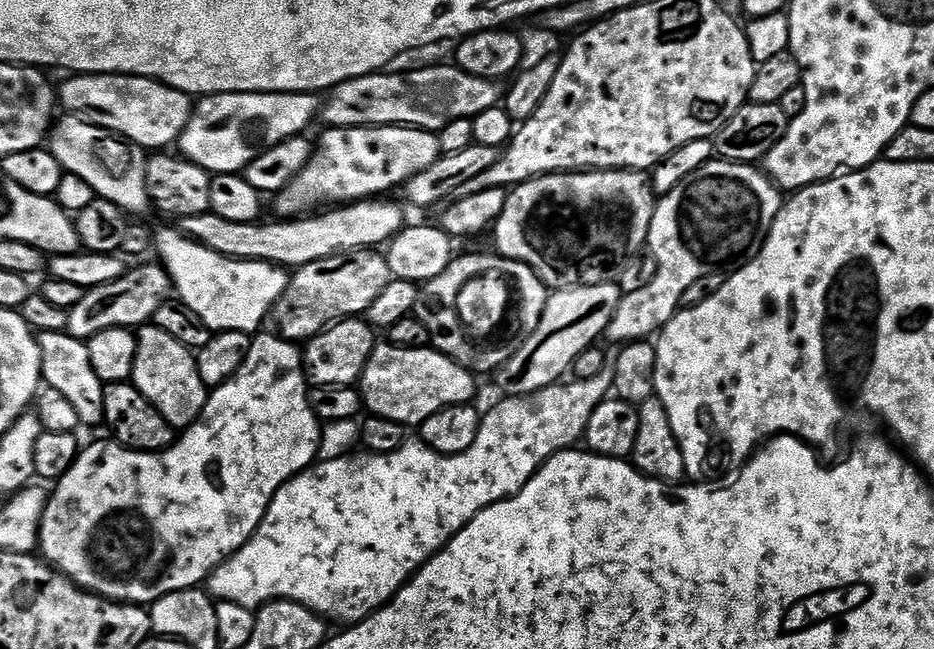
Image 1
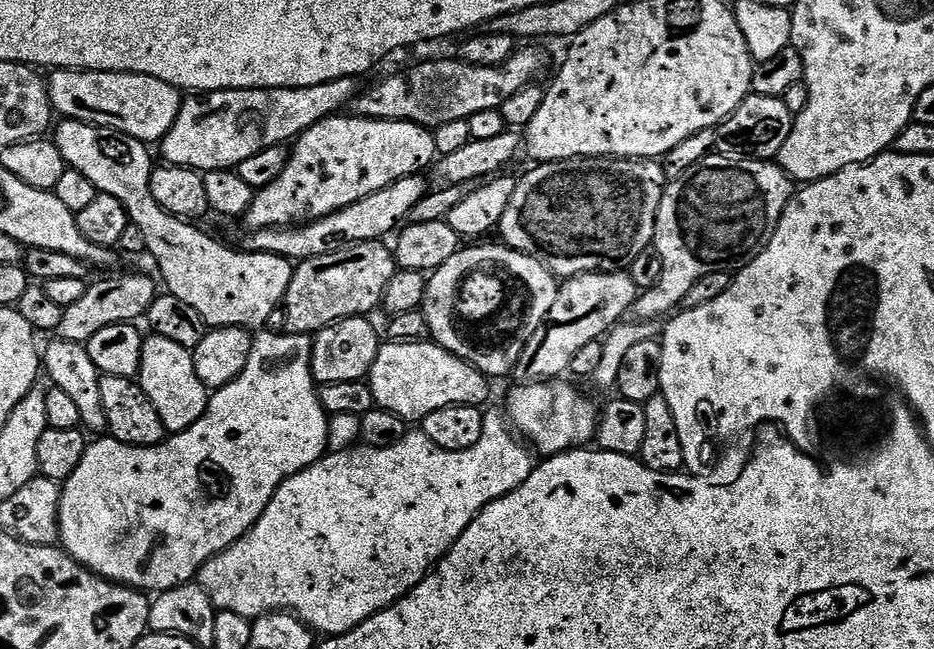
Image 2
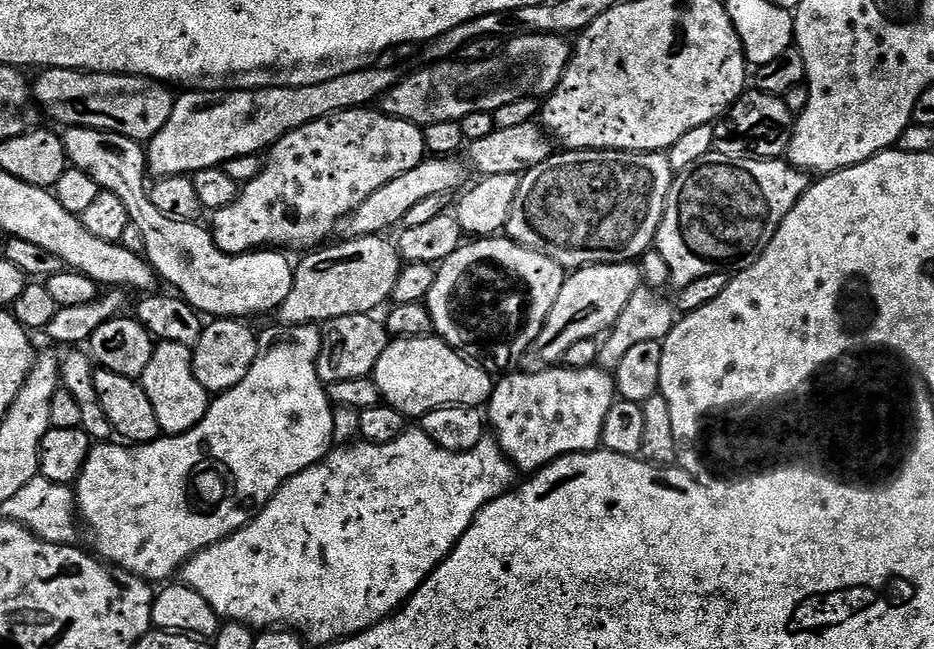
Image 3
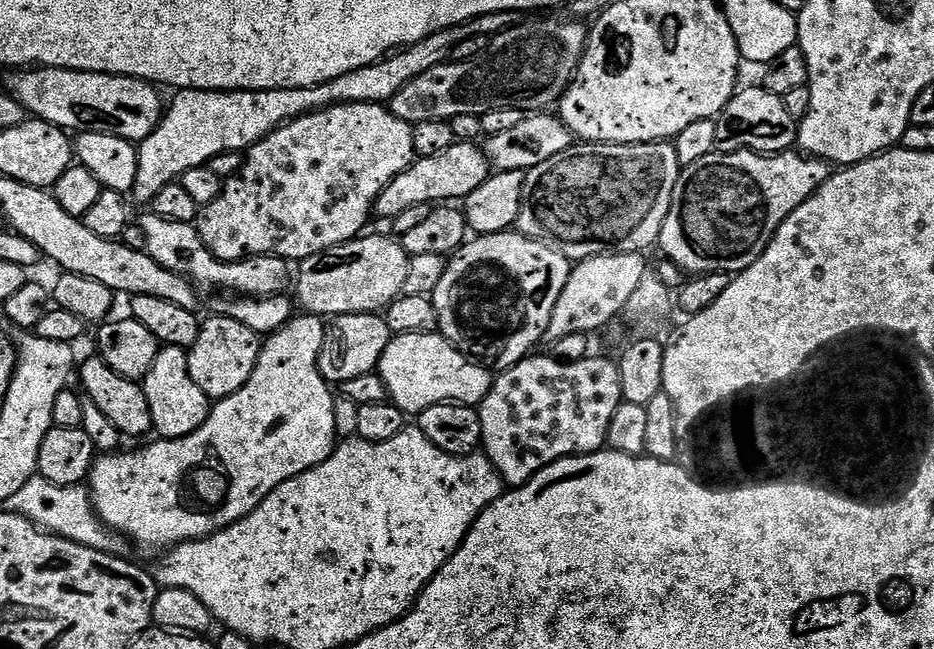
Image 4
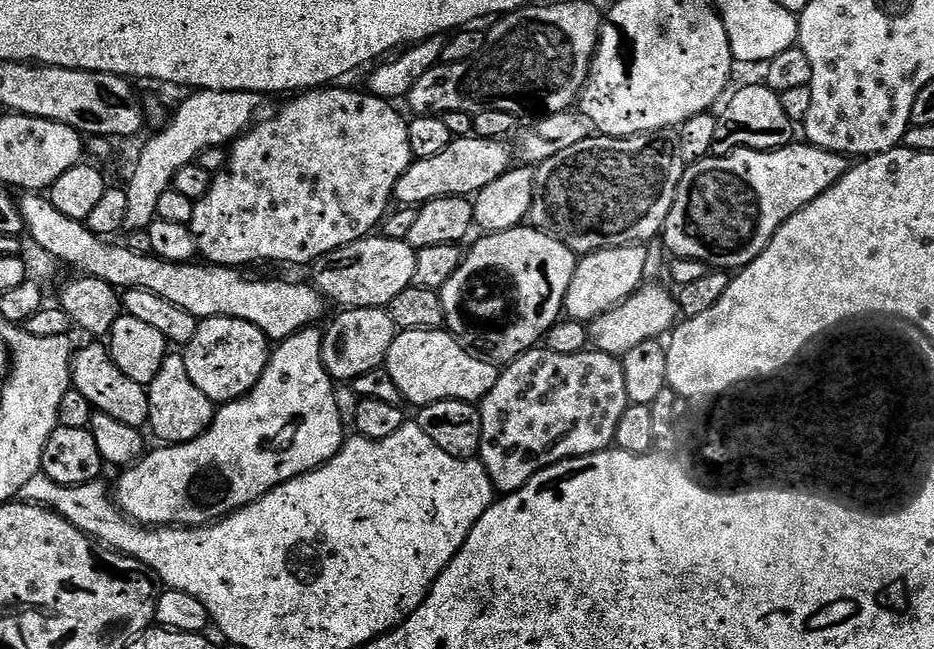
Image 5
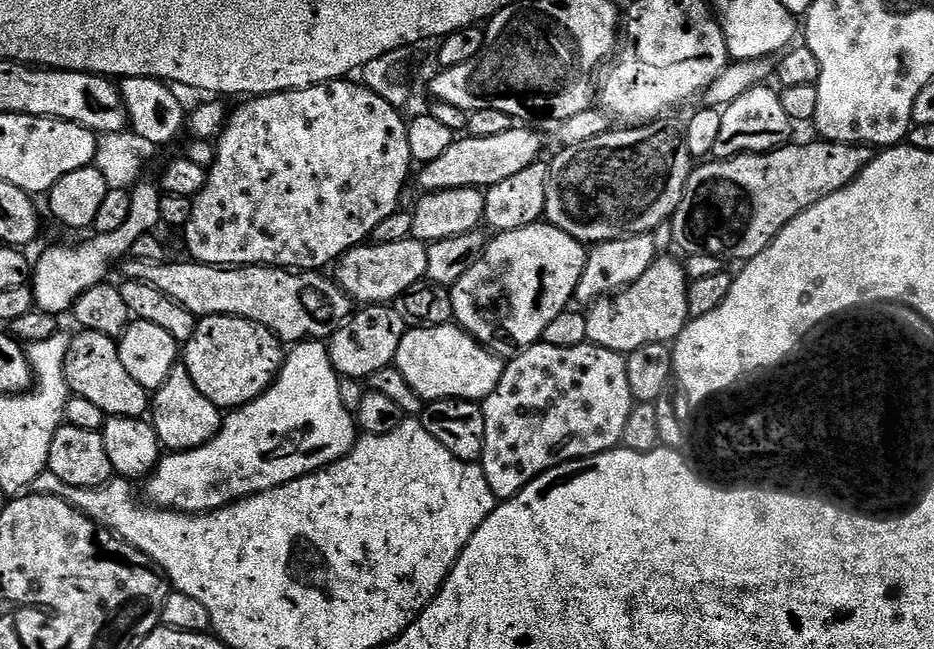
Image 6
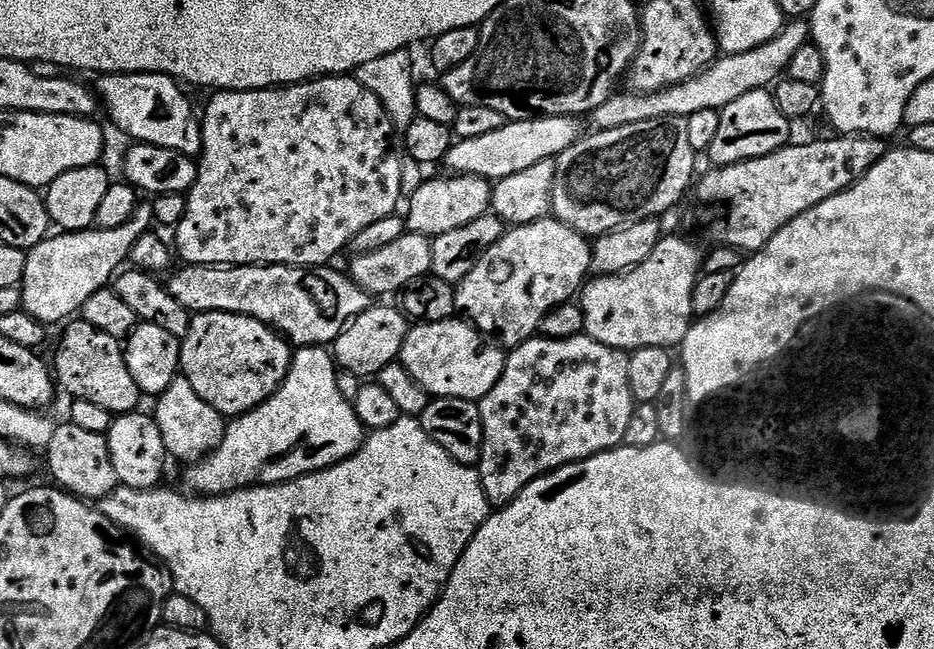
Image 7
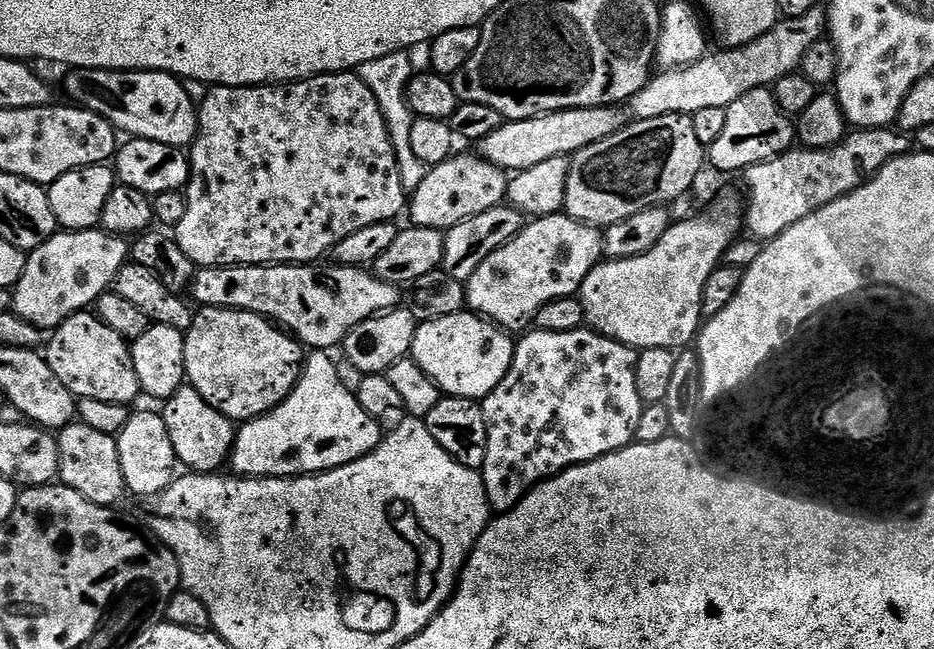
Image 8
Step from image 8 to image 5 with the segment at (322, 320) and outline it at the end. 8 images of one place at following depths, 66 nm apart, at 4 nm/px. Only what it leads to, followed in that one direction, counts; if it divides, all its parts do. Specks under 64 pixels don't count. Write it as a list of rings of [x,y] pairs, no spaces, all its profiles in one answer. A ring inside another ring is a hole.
[[[24,194],[19,197],[18,203],[20,205],[20,213],[24,219],[24,227],[27,235],[32,235],[32,240],[41,248],[44,252],[49,252],[56,260],[61,260],[64,264],[69,264],[72,268],[77,268],[77,273],[93,276],[94,278],[102,278],[102,282],[110,282],[110,286],[114,286],[118,290],[126,288],[141,288],[142,290],[150,290],[150,294],[158,294],[158,298],[166,298],[166,302],[174,302],[174,306],[182,306],[182,310],[186,310],[190,314],[196,316],[197,321],[209,320],[215,316],[229,316],[230,318],[238,318],[239,320],[245,320],[250,322],[254,326],[258,326],[258,330],[262,330],[268,335],[269,341],[279,342],[281,340],[289,340],[291,336],[296,332],[303,332],[306,328],[319,325],[320,319],[324,316],[324,307],[326,307],[326,301],[324,295],[320,293],[317,288],[313,288],[311,283],[304,282],[304,284],[291,284],[288,280],[255,280],[252,276],[243,276],[243,271],[235,268],[222,268],[219,266],[213,266],[207,262],[189,262],[186,264],[175,264],[169,260],[164,260],[161,256],[155,254],[135,253],[134,250],[130,250],[123,243],[112,244],[116,242],[109,242],[107,239],[95,236],[93,232],[88,229],[87,223],[75,220],[74,218],[66,218],[66,214],[61,214],[58,210],[54,210],[51,199],[44,194]]]

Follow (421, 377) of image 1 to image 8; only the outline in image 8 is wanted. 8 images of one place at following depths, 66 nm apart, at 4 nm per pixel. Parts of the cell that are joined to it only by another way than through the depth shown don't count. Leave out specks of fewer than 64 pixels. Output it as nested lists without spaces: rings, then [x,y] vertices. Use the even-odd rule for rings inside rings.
[[[471,310],[417,323],[410,359],[440,387],[444,396],[483,401],[506,378],[512,365],[514,340],[505,329]]]

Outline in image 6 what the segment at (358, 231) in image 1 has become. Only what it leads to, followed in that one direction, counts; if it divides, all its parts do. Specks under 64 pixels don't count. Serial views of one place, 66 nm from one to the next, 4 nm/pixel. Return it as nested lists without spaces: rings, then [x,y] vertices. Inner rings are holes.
[[[512,126],[505,132],[493,136],[468,136],[458,138],[434,162],[423,165],[420,171],[420,184],[425,193],[454,190],[455,188],[478,188],[487,190],[498,182],[506,182],[513,174],[526,170],[526,166],[537,163],[540,156],[540,136],[531,132],[528,126]]]

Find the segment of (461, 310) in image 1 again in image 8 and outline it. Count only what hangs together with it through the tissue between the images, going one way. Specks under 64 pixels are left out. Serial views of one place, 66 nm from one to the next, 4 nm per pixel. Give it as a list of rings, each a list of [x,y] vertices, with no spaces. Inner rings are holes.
[[[567,214],[542,216],[525,223],[513,240],[476,267],[466,282],[467,307],[505,330],[522,327],[546,302],[579,293],[586,274],[604,256],[601,235],[601,229],[571,220]]]

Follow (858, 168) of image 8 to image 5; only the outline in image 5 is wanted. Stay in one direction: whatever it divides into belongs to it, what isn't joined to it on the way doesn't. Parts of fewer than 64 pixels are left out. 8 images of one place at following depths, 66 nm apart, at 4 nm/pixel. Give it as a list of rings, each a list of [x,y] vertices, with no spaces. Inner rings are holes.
[[[793,142],[784,148],[772,148],[768,152],[755,152],[752,148],[738,148],[734,152],[728,152],[725,156],[710,154],[704,160],[699,160],[685,167],[682,178],[678,182],[678,190],[674,194],[674,206],[670,206],[670,214],[664,223],[662,241],[664,240],[665,246],[673,252],[671,253],[673,257],[697,260],[707,264],[709,269],[712,270],[739,270],[746,267],[750,262],[754,262],[754,258],[758,258],[762,254],[762,250],[766,250],[766,246],[774,238],[776,231],[794,214],[798,214],[798,210],[802,210],[822,194],[826,194],[826,190],[834,187],[848,173],[849,167],[849,157],[830,150],[822,150],[818,146],[807,142],[801,142],[801,144]]]

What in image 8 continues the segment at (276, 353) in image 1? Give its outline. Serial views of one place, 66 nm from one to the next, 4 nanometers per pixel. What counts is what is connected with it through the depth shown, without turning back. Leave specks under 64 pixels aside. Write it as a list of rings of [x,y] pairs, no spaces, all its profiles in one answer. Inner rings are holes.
[[[324,350],[313,351],[305,359],[294,390],[276,408],[265,416],[239,425],[236,440],[232,443],[230,467],[240,478],[259,478],[262,476],[311,476],[317,472],[329,472],[335,468],[346,466],[366,454],[370,454],[379,446],[382,439],[381,421],[374,419],[362,406],[358,406],[358,398],[354,392],[346,390],[336,373],[337,361],[331,360]]]

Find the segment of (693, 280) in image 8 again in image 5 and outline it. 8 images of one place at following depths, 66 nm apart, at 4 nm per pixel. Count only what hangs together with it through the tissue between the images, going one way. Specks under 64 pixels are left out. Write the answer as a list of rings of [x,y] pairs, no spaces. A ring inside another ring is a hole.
[[[651,282],[645,283],[632,296],[602,314],[590,324],[590,344],[597,352],[605,352],[611,356],[623,358],[638,342],[660,340],[665,334],[671,333],[678,323],[678,305],[675,295]]]

